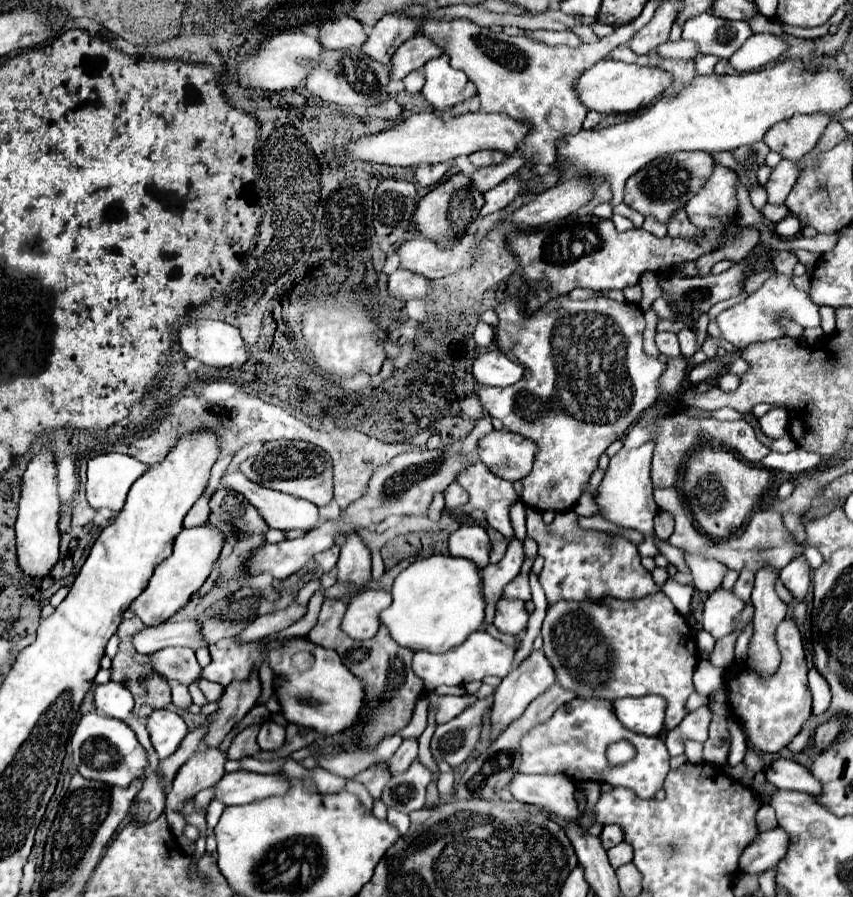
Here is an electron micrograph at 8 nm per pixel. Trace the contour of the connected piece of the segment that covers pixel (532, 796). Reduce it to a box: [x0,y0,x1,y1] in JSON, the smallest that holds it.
[507,772,583,820]

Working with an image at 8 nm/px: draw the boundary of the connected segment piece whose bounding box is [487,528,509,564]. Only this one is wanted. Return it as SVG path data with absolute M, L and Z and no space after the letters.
M489 528L487 532L489 532L489 538L491 538L491 558L489 560L493 564L493 562L499 562L505 556L507 546L509 546L509 538L505 538L503 534L497 534L497 530L493 530L493 528Z

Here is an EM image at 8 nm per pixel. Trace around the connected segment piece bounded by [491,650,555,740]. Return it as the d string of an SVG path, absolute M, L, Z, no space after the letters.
M543 650L539 652L531 652L517 668L513 668L499 684L499 688L495 690L495 704L493 704L493 716L491 716L491 738L495 740L513 720L517 720L525 708L537 698L541 696L551 684L555 684L555 674L553 674L553 666L549 662L549 658L545 658Z

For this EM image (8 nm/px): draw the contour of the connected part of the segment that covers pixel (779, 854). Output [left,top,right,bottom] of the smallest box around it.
[741,828,789,874]

